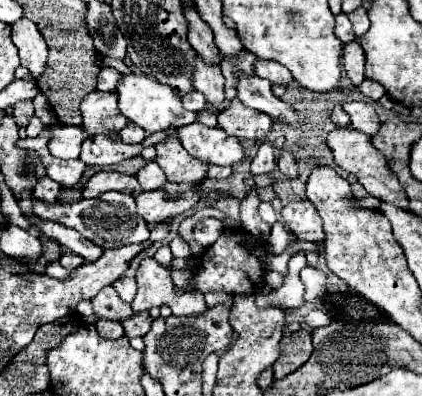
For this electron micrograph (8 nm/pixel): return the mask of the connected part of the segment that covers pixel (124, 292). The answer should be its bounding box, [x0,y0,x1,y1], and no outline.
[112,277,136,303]

